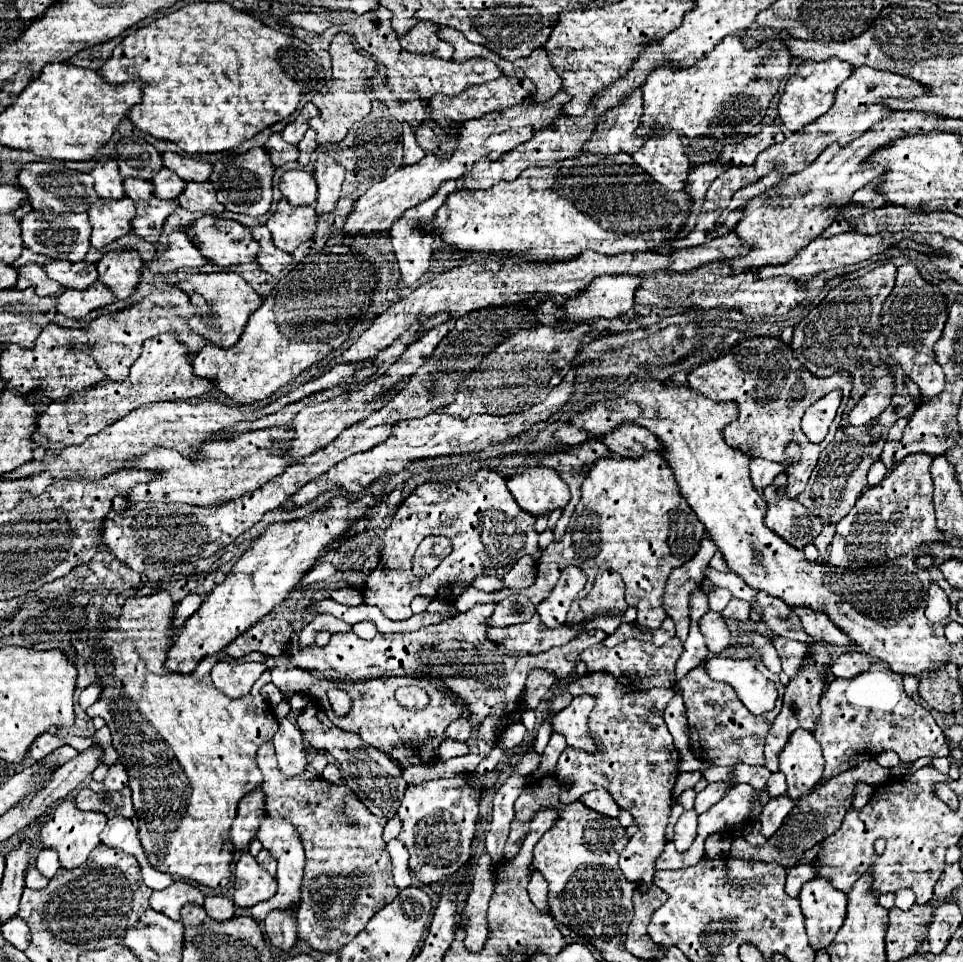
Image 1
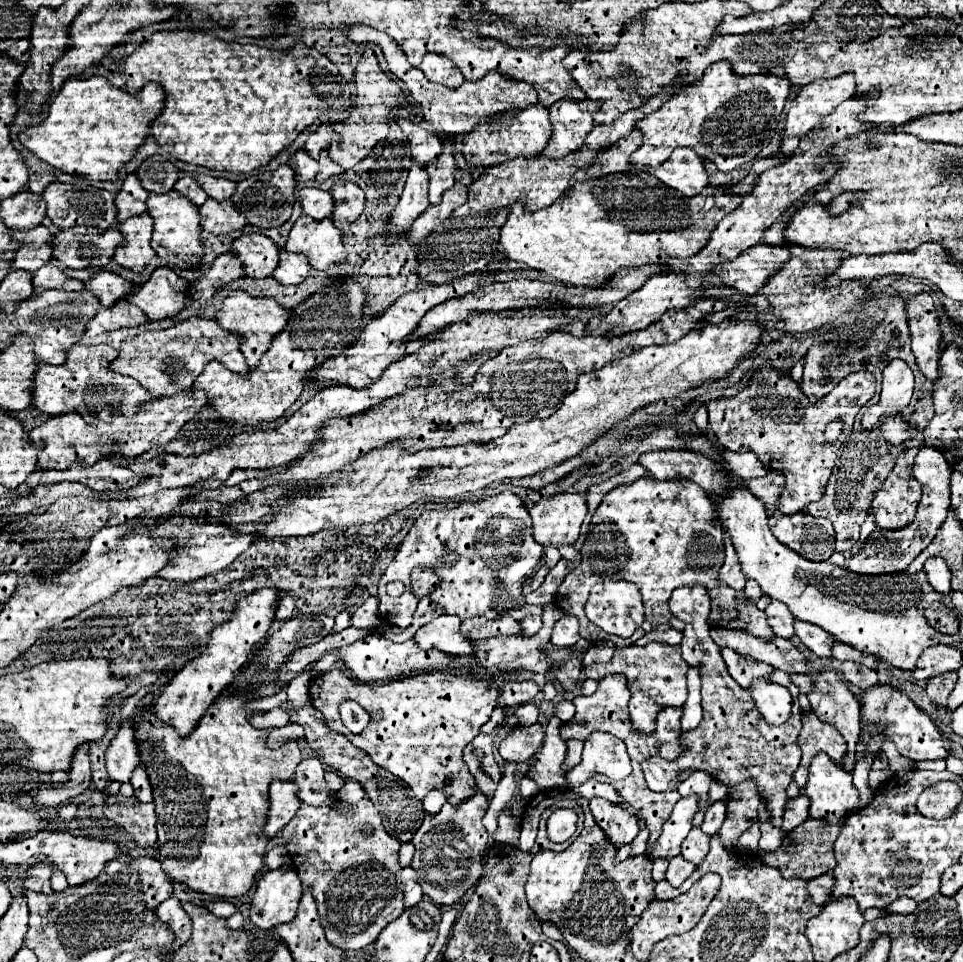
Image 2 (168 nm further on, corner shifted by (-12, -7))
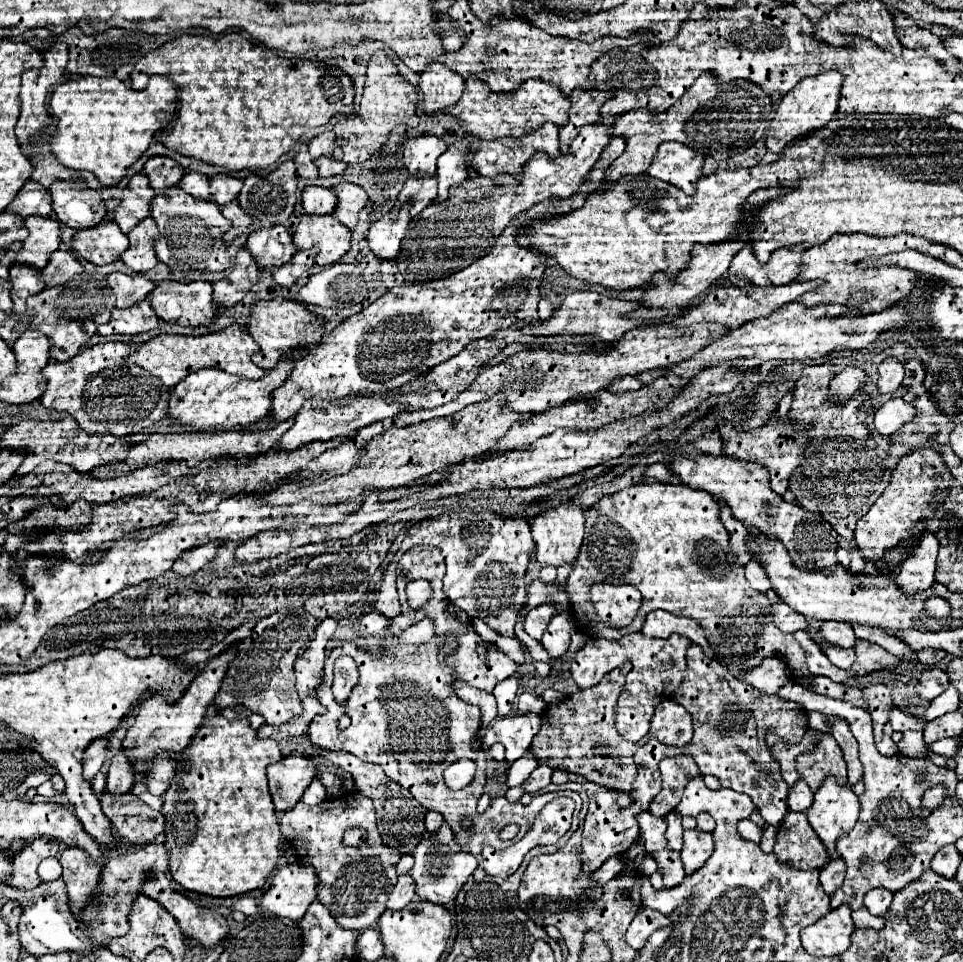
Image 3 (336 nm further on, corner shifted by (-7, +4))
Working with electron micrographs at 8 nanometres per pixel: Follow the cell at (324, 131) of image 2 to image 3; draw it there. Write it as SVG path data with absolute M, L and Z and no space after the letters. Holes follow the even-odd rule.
M333 131L321 133L309 141L309 153L313 159L317 159L321 155L333 155L333 147L335 147L335 133Z

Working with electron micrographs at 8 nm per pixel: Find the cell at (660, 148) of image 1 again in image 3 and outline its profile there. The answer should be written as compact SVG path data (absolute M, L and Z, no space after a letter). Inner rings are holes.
M667 141L659 145L659 151L651 161L647 173L661 181L673 183L687 195L693 195L697 191L701 169L703 169L703 155L699 155L697 151L693 151L683 143Z

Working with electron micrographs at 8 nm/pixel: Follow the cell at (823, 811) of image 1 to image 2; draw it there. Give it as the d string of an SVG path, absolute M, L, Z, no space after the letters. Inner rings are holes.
M808 818L804 824L800 824L798 828L794 828L792 832L788 832L782 840L782 846L776 852L770 854L760 854L760 860L766 862L768 866L774 866L782 872L784 878L800 878L800 880L812 880L818 878L822 874L826 874L828 870L834 868L836 858L834 858L834 842L840 834L844 822L836 822L836 824L824 824L822 820L812 820Z

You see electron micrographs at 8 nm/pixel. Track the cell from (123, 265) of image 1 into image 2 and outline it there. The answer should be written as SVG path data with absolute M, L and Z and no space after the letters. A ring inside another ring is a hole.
M161 267L154 270L152 278L136 286L134 294L128 296L128 302L136 304L150 320L174 318L186 308L188 282L178 278L170 268Z

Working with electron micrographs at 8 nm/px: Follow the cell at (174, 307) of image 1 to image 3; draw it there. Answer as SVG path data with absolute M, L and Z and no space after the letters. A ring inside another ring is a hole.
M229 325L223 331L217 333L207 333L207 335L171 335L171 333L159 333L155 337L151 337L149 341L137 345L133 355L125 357L125 363L129 365L141 365L143 369L147 369L151 375L163 379L165 387L175 387L185 375L189 375L191 371L197 371L199 367L219 367L223 371L229 371L231 375L241 375L241 377L249 377L249 379L261 379L265 375L263 369L259 369L253 361L251 355L257 351L257 343L251 339L251 335L245 333L245 329L241 329L239 325Z

